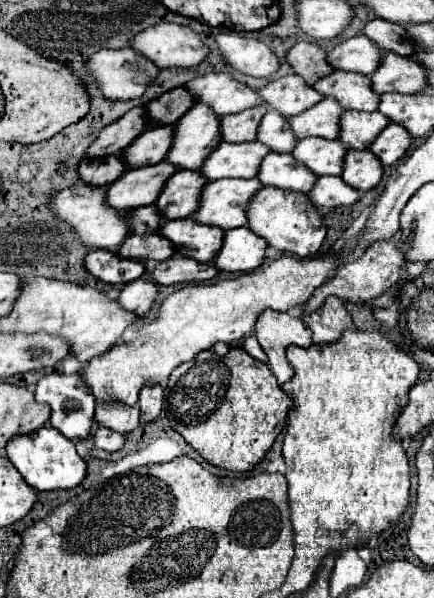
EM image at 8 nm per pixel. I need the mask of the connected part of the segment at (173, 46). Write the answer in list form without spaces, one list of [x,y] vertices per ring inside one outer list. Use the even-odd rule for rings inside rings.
[[[159,23],[137,35],[131,45],[153,59],[159,69],[193,67],[209,55],[209,47],[203,43],[201,35],[177,23]]]

